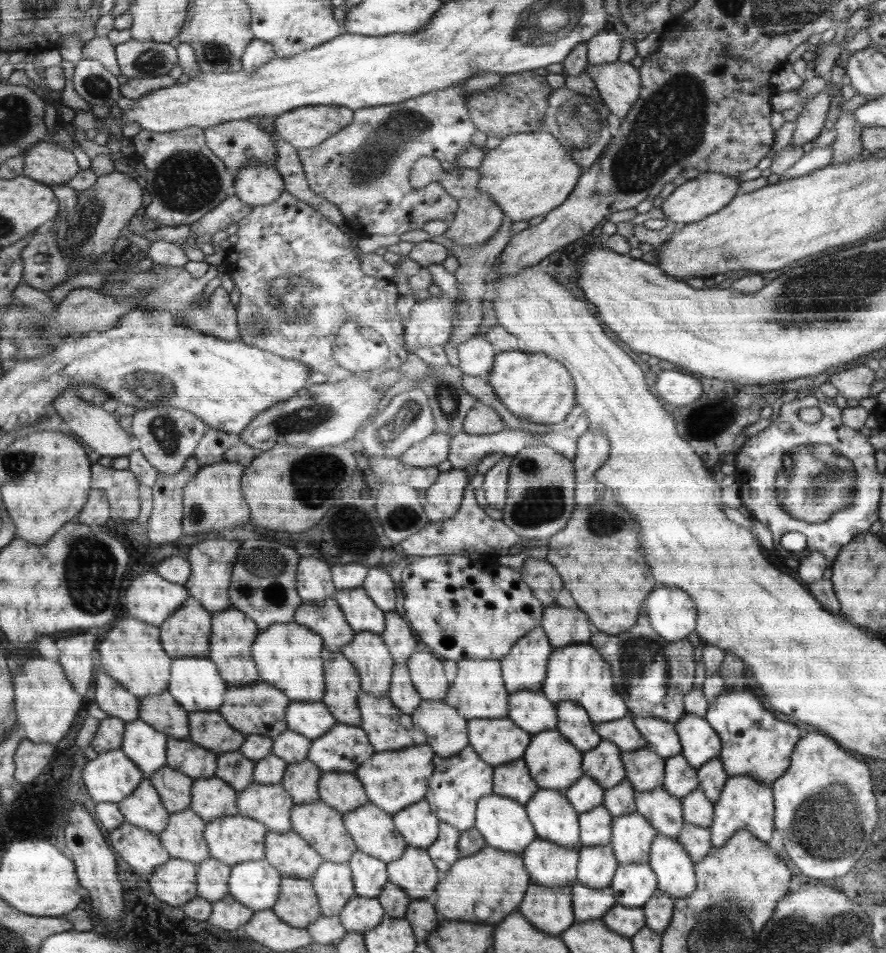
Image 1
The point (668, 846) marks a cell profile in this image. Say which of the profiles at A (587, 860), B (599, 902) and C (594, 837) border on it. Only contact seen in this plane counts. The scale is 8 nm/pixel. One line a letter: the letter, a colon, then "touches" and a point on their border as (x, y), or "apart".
A: apart
B: apart
C: apart

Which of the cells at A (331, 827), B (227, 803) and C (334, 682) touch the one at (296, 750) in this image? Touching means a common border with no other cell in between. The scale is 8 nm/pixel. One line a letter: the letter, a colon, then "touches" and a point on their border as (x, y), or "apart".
A: apart
B: apart
C: apart

